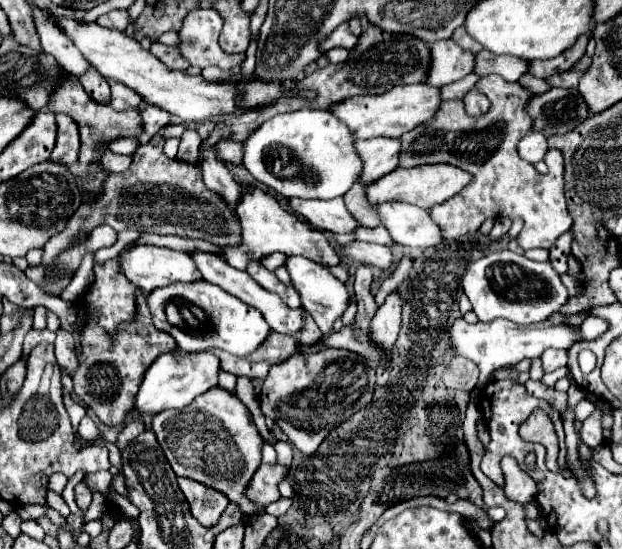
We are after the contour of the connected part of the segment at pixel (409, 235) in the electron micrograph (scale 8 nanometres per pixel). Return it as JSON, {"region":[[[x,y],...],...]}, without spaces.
{"region":[[[382,203],[376,205],[382,225],[390,231],[392,239],[406,247],[434,247],[444,241],[438,223],[430,217],[428,209],[410,203]]]}

